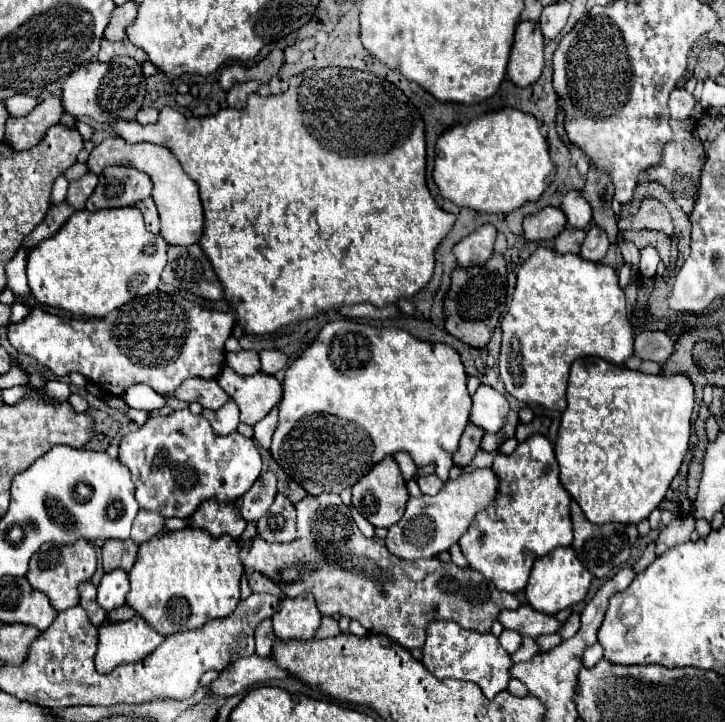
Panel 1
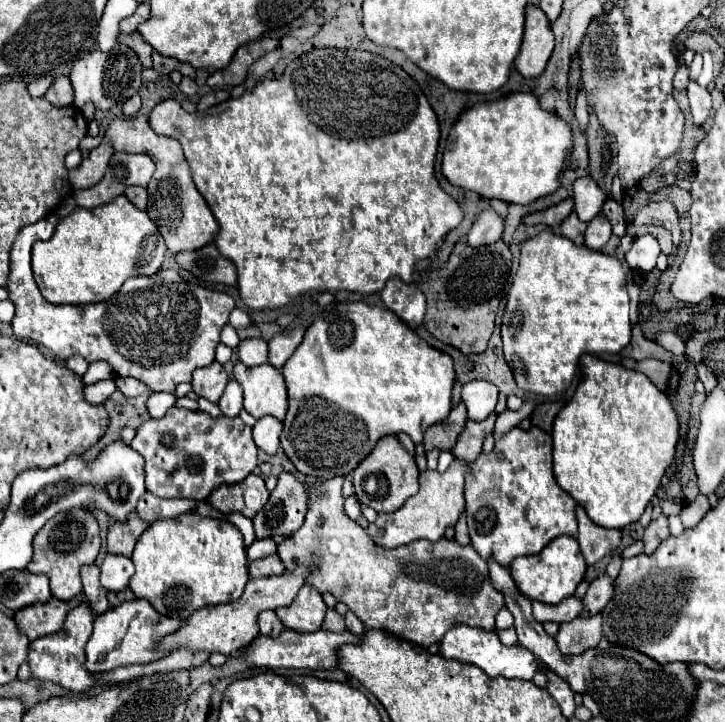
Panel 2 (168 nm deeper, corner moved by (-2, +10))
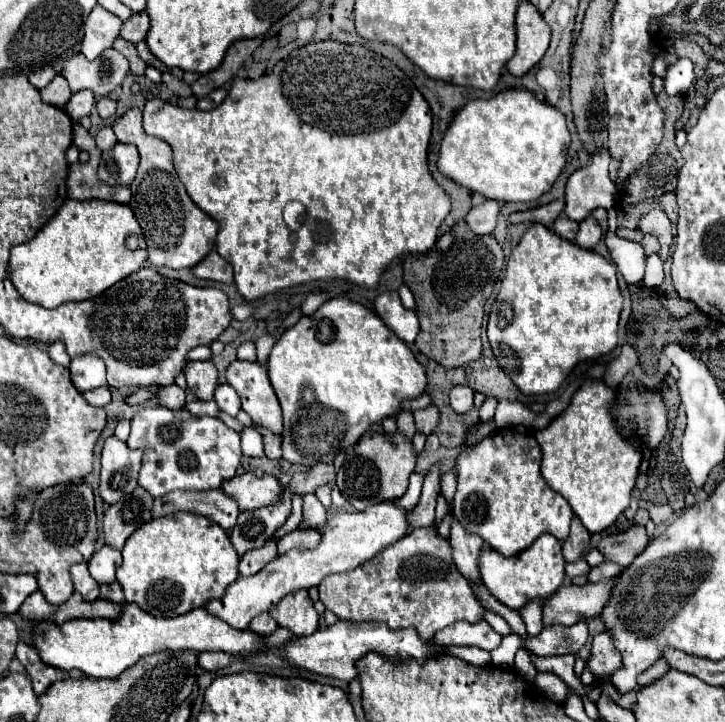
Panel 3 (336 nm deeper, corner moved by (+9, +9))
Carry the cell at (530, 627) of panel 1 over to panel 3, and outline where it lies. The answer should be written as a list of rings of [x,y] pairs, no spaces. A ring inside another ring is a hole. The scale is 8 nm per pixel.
[[[615,580],[585,586],[561,586],[561,590],[557,590],[543,602],[543,624],[573,626],[579,620],[599,616],[605,602],[609,600],[609,590],[613,590],[613,582]]]

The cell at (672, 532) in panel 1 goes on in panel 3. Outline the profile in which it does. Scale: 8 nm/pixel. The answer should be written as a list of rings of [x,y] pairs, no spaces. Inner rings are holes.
[[[633,524],[627,532],[621,532],[617,536],[607,536],[599,542],[599,550],[605,554],[609,562],[615,562],[619,566],[629,566],[637,554],[647,546],[647,534],[645,526]]]

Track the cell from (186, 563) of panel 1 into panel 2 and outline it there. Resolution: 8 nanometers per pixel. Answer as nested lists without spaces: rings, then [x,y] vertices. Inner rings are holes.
[[[184,513],[174,519],[150,523],[140,535],[132,553],[136,573],[130,589],[138,599],[146,599],[166,617],[188,619],[204,605],[232,603],[240,599],[248,577],[248,559],[242,533],[228,521]]]

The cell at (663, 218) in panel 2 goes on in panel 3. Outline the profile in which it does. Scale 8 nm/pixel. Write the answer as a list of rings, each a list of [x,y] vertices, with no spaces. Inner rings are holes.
[[[653,208],[649,214],[645,214],[639,222],[639,230],[641,232],[647,232],[647,234],[653,234],[659,238],[661,242],[661,260],[667,260],[667,254],[669,254],[669,248],[671,248],[671,242],[673,242],[673,236],[671,236],[671,222],[667,218],[667,214],[661,210],[661,208]]]

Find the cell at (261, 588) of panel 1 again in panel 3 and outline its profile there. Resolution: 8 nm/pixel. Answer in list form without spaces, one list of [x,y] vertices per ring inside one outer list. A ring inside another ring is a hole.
[[[269,540],[263,548],[245,552],[245,554],[241,556],[239,574],[241,574],[241,576],[253,576],[253,574],[257,574],[259,570],[263,570],[275,556],[277,556],[277,546],[275,546],[273,540]]]

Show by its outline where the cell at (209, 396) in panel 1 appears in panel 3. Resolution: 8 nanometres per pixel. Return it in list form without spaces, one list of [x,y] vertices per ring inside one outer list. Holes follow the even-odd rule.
[[[189,362],[185,366],[185,378],[189,390],[199,400],[211,400],[217,386],[217,368],[213,362]]]

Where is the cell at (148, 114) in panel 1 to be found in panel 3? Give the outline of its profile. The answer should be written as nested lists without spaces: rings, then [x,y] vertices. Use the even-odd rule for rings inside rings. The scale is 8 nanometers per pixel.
[[[101,98],[101,100],[97,102],[97,112],[99,112],[101,118],[109,118],[109,116],[113,116],[115,110],[117,110],[117,102],[111,100],[111,98]]]

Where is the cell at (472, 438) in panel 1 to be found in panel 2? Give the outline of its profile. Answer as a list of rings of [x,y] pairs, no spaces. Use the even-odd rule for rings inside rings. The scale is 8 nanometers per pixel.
[[[458,403],[450,409],[450,415],[440,425],[432,425],[432,429],[426,429],[424,433],[424,449],[432,451],[432,447],[440,451],[450,451],[456,443],[456,437],[462,433],[466,423],[466,407],[464,403]]]

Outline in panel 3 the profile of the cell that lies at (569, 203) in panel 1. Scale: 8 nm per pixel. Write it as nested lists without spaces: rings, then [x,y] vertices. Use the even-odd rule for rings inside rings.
[[[601,150],[601,154],[595,154],[589,166],[575,170],[565,188],[565,214],[581,222],[585,220],[595,208],[613,208],[617,186],[609,178],[609,162],[611,156],[607,150]]]

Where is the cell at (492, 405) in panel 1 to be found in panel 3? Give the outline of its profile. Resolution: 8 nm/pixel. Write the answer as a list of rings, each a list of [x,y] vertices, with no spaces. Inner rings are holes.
[[[455,386],[449,394],[449,402],[451,402],[451,408],[457,412],[457,414],[465,414],[473,408],[473,396],[475,396],[475,390],[469,388],[469,386]]]

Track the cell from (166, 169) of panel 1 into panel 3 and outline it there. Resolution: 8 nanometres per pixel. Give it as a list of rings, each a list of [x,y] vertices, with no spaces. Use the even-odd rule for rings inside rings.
[[[131,108],[125,116],[121,116],[113,124],[113,132],[119,142],[135,144],[141,154],[141,166],[137,170],[137,178],[131,184],[133,198],[129,202],[129,208],[133,210],[143,234],[145,234],[151,264],[167,266],[167,268],[175,268],[175,270],[195,266],[215,246],[217,222],[211,216],[207,216],[205,212],[201,212],[187,196],[187,192],[173,168],[171,146],[165,140],[147,136],[143,132],[139,108]]]

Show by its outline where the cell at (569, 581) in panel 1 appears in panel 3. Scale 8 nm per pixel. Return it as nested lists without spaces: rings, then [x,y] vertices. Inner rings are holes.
[[[551,534],[539,536],[527,550],[509,558],[493,550],[483,550],[479,562],[481,562],[481,576],[485,582],[485,588],[501,604],[513,610],[521,610],[527,602],[535,598],[549,598],[565,582],[565,558],[561,554],[561,542]]]

